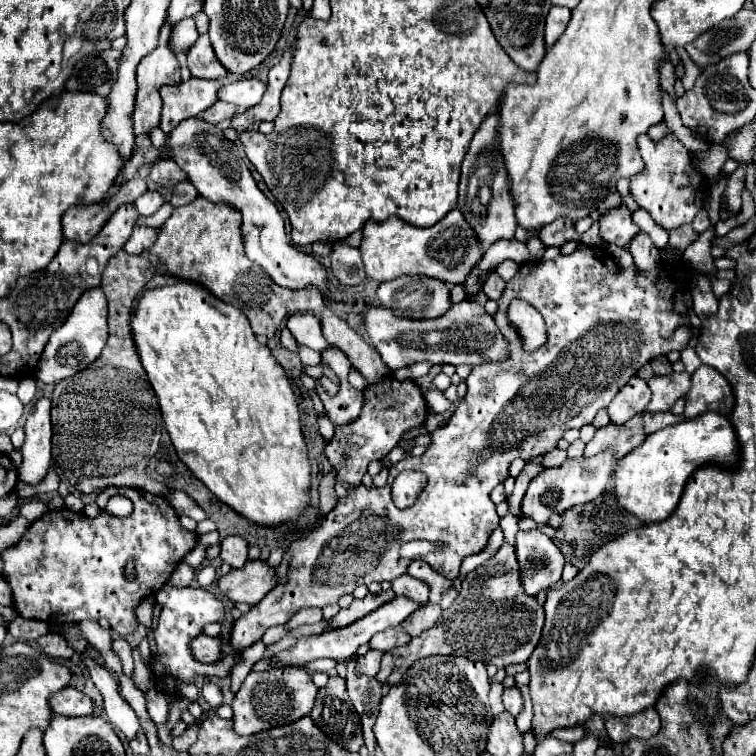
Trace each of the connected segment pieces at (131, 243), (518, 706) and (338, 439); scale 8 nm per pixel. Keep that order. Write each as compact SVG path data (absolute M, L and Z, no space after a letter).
M140 225L134 227L130 239L124 245L124 251L130 253L130 255L140 255L144 249L148 249L148 247L154 245L158 233L160 231L158 229L152 229L152 227L140 227Z
M518 687L504 689L502 701L504 701L506 711L508 711L512 717L518 717L518 715L520 715L520 711L524 709L524 699L522 699L522 693L520 693L520 689L518 689Z
M390 375L376 385L370 385L364 391L364 407L360 417L350 425L338 427L334 439L326 443L326 457L336 469L338 479L350 485L360 485L368 463L374 459L384 459L384 455L388 455L398 445L398 439L404 431L422 425L426 411L426 401L414 381L400 383Z

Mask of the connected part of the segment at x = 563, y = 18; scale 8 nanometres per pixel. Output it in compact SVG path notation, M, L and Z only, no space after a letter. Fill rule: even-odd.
M552 7L548 17L546 17L546 33L544 33L544 39L546 39L546 45L554 45L554 41L564 33L566 25L570 21L570 9L568 7Z

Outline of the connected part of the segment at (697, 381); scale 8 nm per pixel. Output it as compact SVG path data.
M700 365L692 375L692 387L686 395L686 419L702 415L706 411L718 411L728 415L734 407L734 393L728 379L722 379L710 365Z

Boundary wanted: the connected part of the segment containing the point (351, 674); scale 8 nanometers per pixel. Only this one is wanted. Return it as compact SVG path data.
M352 655L352 659L348 661L348 673L346 673L346 685L348 685L348 693L350 699L362 719L362 731L364 731L364 741L370 753L374 753L374 745L376 745L376 737L372 733L376 715L380 711L380 701L382 701L382 683L376 681L376 677L370 675L360 675L356 671L356 661L358 657Z

